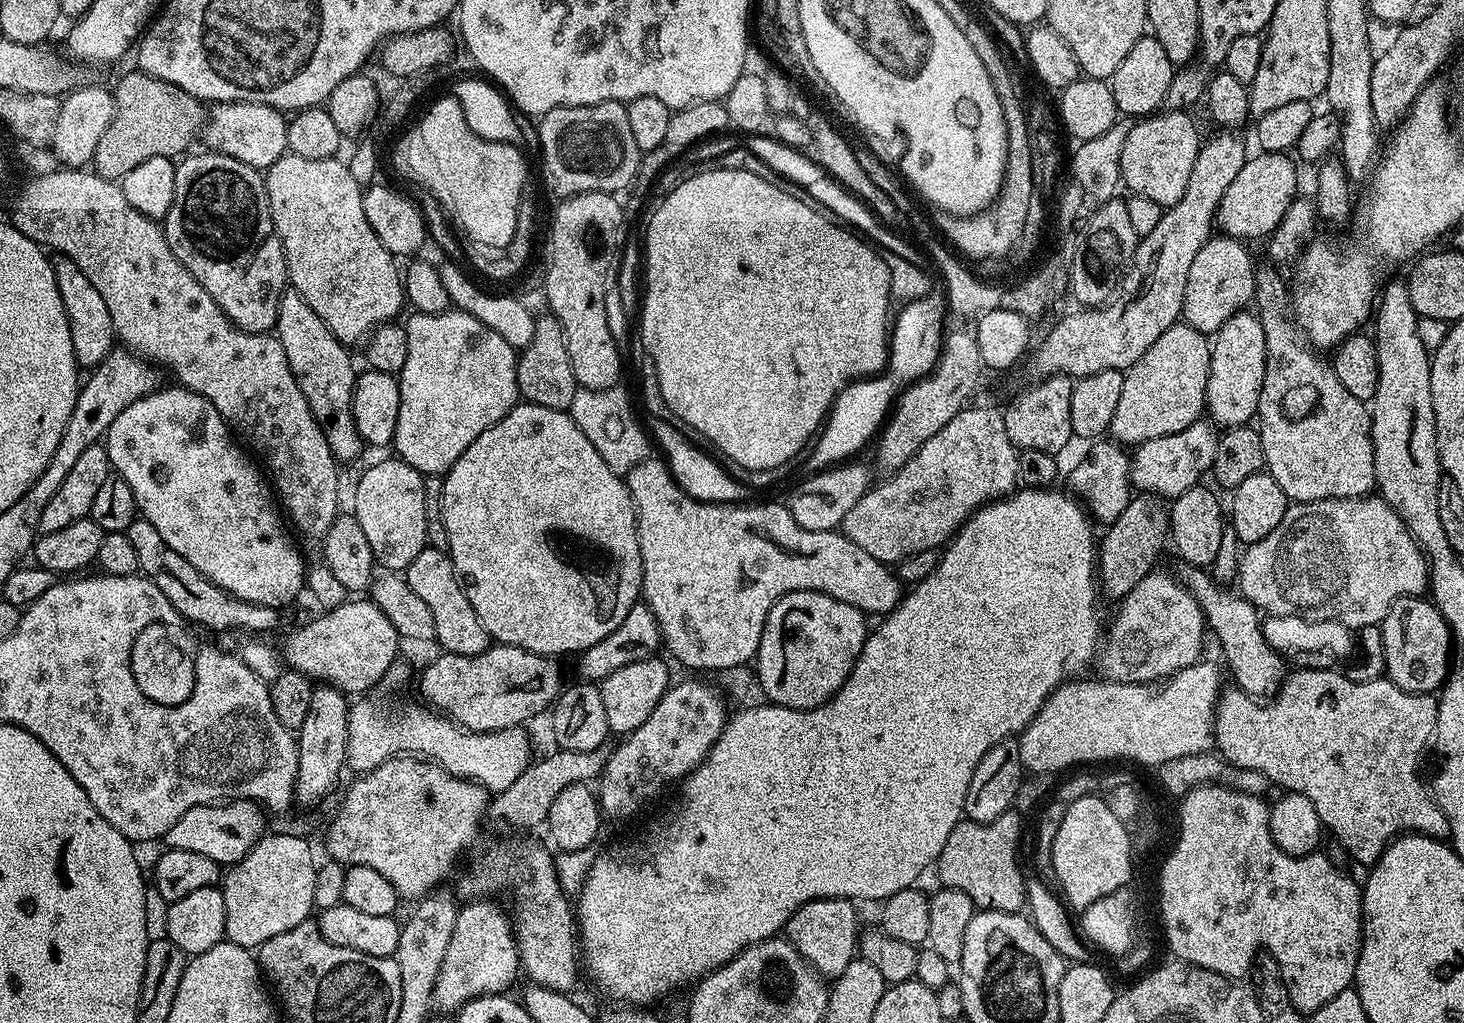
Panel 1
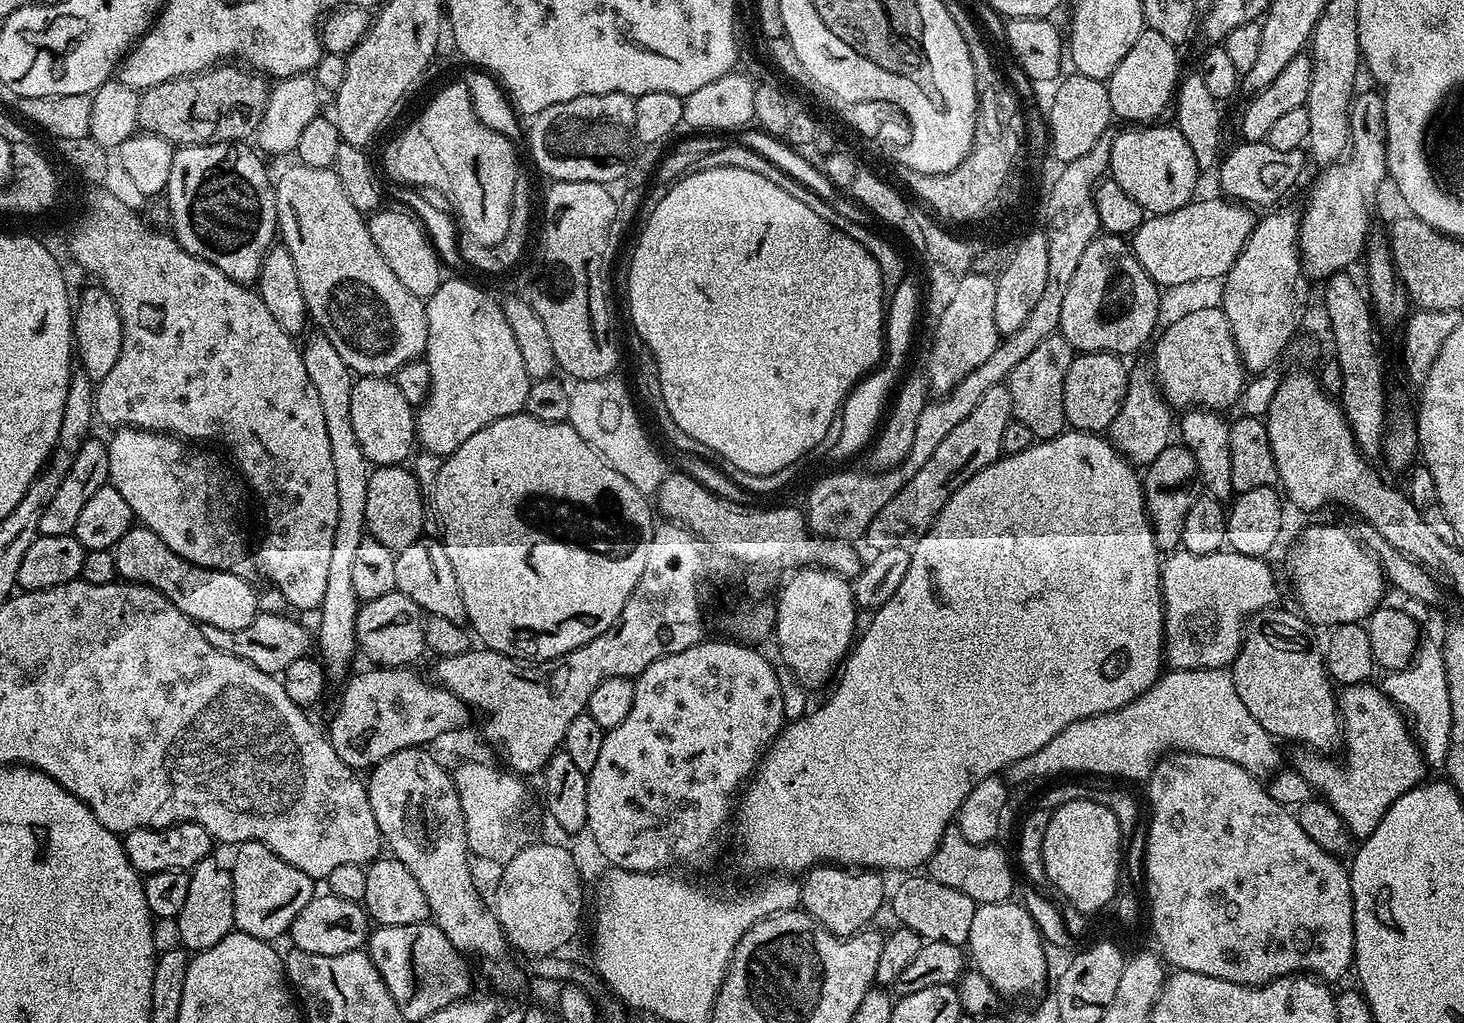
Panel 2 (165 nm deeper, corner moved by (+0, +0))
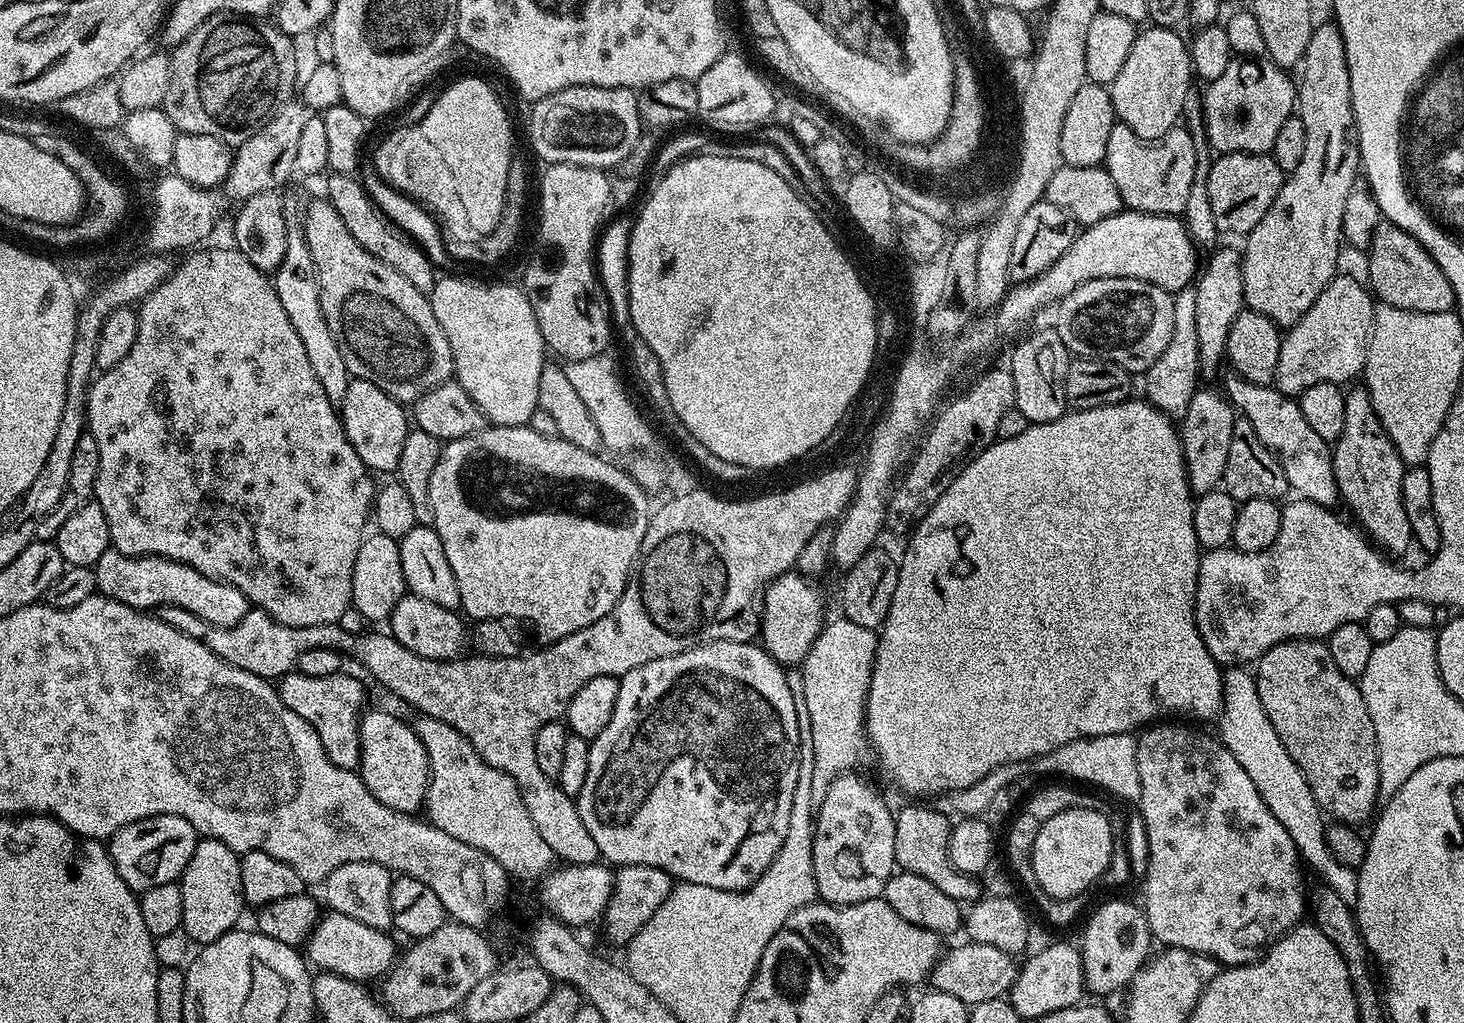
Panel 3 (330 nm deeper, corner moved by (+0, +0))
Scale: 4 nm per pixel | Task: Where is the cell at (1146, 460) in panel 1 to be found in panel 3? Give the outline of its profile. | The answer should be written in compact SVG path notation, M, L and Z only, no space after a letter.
M1337 274L1314 298L1314 306L1283 333L1274 381L1282 394L1296 398L1310 386L1318 386L1318 382L1344 386L1352 382L1347 380L1363 373L1368 340L1372 337L1374 297L1361 281L1360 284L1352 276Z

